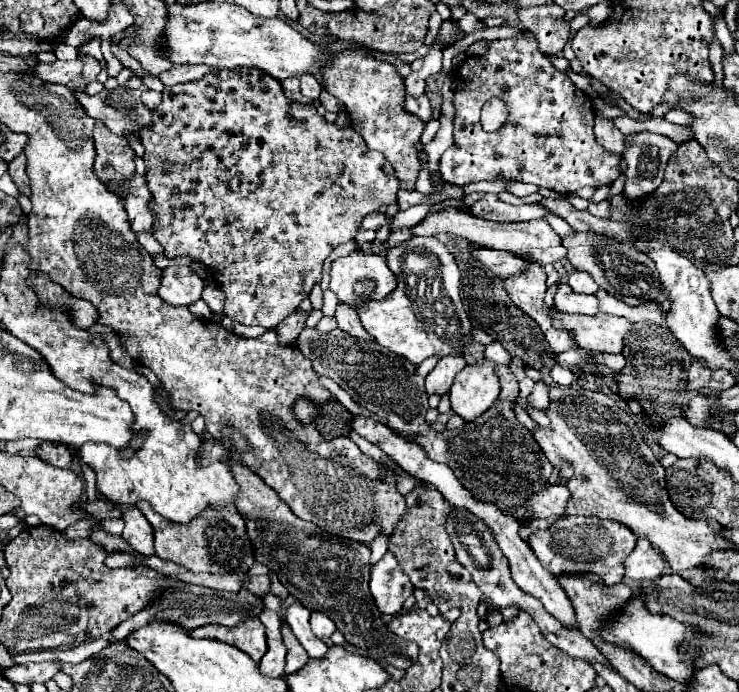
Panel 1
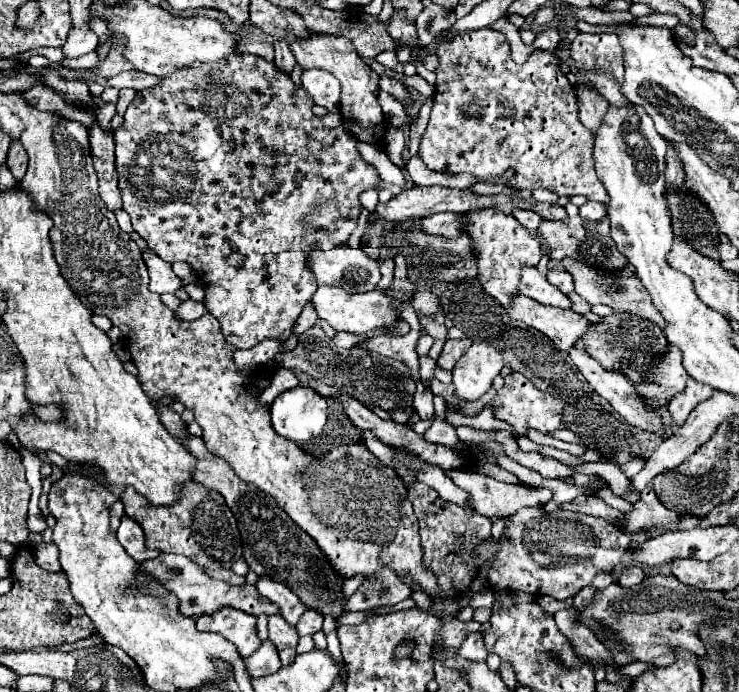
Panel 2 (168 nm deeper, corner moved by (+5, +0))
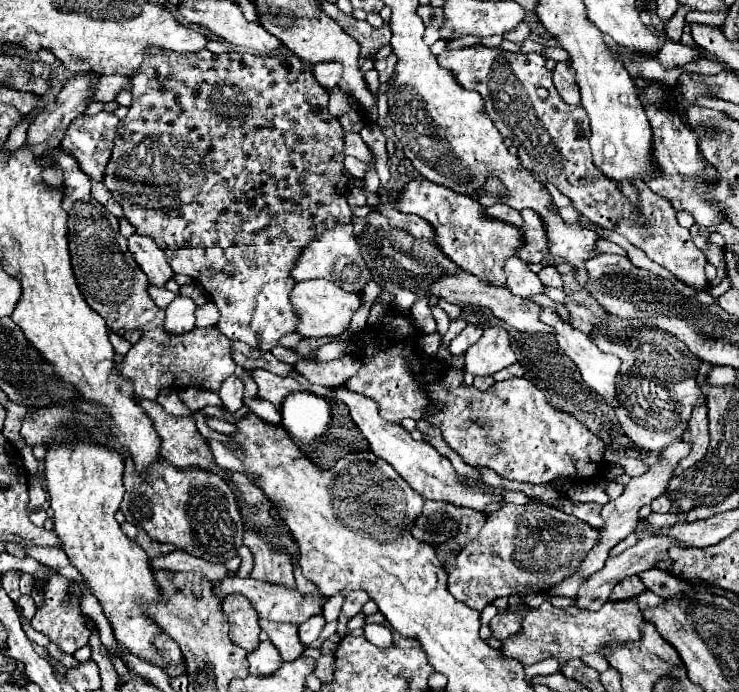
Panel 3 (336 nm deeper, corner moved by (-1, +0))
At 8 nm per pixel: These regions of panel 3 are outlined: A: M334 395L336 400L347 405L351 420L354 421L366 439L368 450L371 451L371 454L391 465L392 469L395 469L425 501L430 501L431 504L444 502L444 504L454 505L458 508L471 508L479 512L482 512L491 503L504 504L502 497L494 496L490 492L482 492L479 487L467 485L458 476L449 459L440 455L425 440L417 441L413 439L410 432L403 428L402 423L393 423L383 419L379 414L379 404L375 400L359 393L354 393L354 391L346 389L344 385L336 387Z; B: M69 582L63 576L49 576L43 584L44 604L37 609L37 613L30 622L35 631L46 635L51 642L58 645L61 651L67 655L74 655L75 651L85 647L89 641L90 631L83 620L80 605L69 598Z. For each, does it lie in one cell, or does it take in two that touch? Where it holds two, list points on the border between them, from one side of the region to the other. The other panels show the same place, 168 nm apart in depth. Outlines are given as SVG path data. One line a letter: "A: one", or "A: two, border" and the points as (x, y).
A: one
B: one

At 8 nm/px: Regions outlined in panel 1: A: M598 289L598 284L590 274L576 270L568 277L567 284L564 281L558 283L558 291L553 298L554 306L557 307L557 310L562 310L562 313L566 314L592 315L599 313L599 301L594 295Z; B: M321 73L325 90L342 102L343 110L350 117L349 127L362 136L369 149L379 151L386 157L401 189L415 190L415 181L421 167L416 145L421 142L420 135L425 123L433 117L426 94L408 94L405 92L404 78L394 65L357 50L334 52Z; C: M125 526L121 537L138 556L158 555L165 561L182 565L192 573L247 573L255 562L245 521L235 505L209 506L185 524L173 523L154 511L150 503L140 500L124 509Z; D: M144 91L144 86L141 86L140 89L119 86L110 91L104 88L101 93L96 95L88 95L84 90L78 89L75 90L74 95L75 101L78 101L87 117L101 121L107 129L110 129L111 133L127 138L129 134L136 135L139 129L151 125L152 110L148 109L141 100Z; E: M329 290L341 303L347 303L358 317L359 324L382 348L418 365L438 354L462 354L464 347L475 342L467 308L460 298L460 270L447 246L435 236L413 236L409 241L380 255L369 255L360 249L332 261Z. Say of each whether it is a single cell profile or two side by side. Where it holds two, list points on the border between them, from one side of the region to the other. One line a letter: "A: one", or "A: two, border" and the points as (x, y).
A: two, border (567, 283), (575, 292), (593, 295)
B: two, border (405, 92), (402, 106), (424, 124)
C: two, border (136, 506), (152, 529), (155, 553)
D: one
E: two, border (385, 253), (387, 267), (396, 279), (395, 287), (379, 299), (365, 300), (350, 307)

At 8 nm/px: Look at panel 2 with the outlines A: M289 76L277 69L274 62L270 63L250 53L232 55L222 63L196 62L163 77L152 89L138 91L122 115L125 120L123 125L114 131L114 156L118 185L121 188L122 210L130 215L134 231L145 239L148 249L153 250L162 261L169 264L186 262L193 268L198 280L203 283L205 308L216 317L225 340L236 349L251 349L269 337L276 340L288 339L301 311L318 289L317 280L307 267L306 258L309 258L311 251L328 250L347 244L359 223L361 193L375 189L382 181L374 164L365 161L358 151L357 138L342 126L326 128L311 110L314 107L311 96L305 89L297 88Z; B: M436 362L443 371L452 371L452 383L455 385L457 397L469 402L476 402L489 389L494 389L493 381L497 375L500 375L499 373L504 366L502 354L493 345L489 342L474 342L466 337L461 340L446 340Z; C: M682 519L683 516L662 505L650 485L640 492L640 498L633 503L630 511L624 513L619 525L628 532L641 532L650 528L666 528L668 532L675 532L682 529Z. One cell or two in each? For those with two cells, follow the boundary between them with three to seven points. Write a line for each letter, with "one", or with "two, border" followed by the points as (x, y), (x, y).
A: one
B: two, border (473, 341), (453, 365), (452, 370)
C: one

